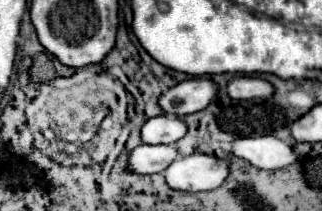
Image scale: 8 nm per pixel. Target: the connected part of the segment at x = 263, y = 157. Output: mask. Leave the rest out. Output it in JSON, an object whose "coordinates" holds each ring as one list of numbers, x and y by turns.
{"coordinates":[[275,136,239,138,235,140,231,152,263,170,279,170,301,160,301,156,289,142]]}

